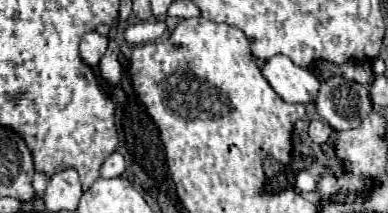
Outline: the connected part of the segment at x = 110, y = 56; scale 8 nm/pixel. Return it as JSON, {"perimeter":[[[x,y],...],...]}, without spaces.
{"perimeter":[[[110,40],[110,46],[104,54],[104,58],[100,60],[100,74],[104,76],[104,80],[108,80],[110,84],[116,84],[120,80],[120,64],[118,64],[118,52],[120,52],[120,44],[116,40]]]}

